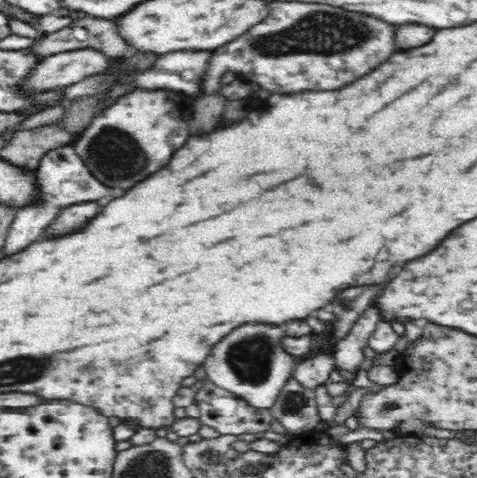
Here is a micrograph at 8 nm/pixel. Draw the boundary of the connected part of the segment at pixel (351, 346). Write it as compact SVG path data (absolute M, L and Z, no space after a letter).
M368 310L366 312L366 320L364 316L360 316L364 322L364 326L354 326L354 336L352 340L346 340L344 336L344 342L338 342L332 348L332 357L335 360L336 366L344 372L358 372L360 368L366 367L366 360L364 360L364 348L368 348L368 342L370 336L372 336L374 330L376 330L376 324L380 322L378 314L374 314L374 310Z

